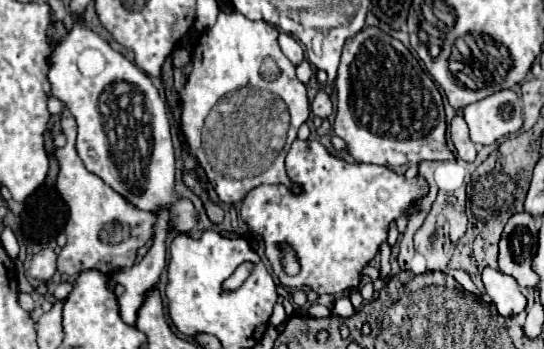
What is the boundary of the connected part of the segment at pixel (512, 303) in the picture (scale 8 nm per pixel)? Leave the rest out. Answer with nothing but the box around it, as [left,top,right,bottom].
[482,267,526,317]

